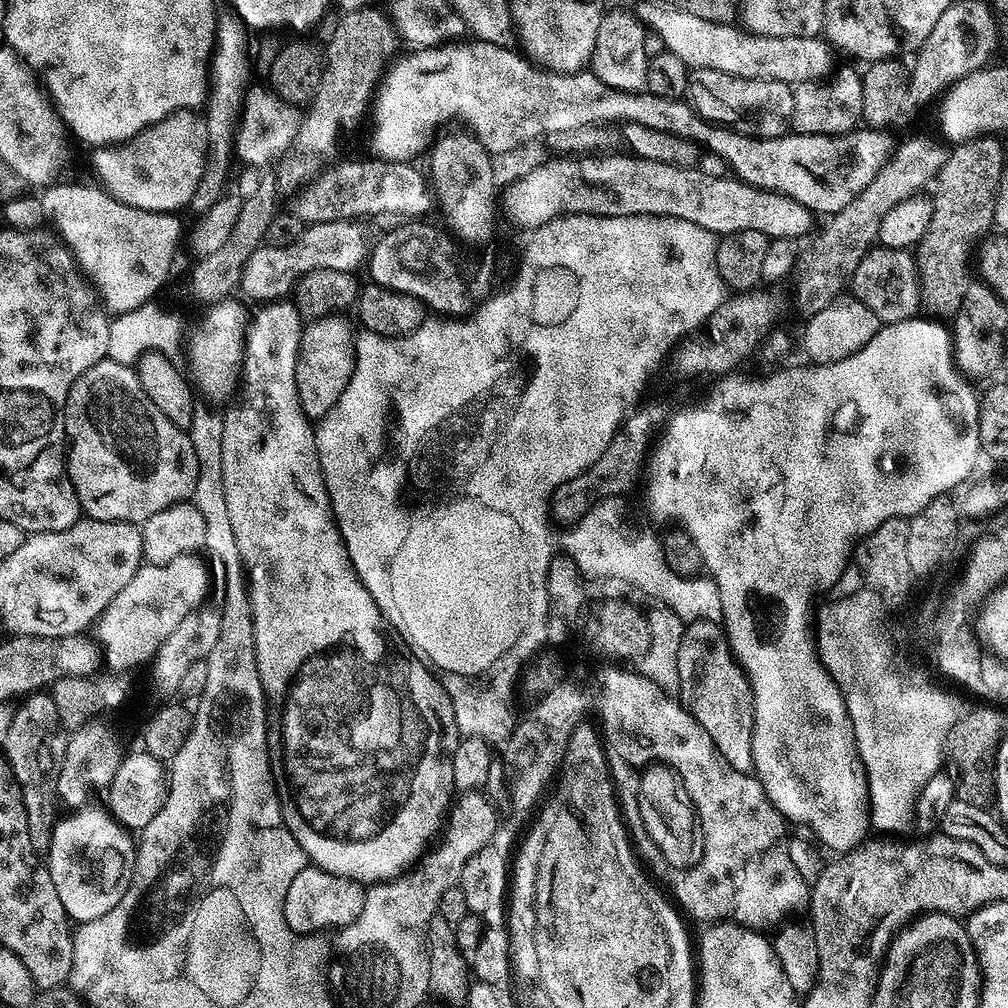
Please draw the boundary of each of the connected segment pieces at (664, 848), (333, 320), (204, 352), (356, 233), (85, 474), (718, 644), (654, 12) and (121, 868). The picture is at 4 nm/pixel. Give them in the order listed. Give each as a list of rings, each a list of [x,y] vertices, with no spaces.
[[[651,763],[640,776],[640,808],[644,811],[644,824],[652,835],[658,851],[664,860],[676,870],[692,868],[700,860],[702,830],[696,819],[696,808],[680,781],[675,768],[666,764]]]
[[[343,315],[328,316],[315,320],[303,329],[300,338],[300,361],[296,364],[298,398],[309,421],[320,422],[338,402],[342,390],[352,377],[356,365],[354,355],[354,331],[344,321]]]
[[[235,299],[222,300],[207,309],[204,321],[196,328],[192,336],[192,345],[188,348],[188,356],[192,359],[192,372],[196,375],[195,387],[205,392],[212,400],[224,400],[228,395],[235,393],[242,371],[242,357],[244,354],[244,334],[246,331],[246,315],[240,304],[235,304]]]
[[[335,220],[310,224],[304,233],[290,246],[275,248],[269,244],[256,248],[254,254],[244,267],[240,279],[239,291],[245,292],[252,300],[259,302],[280,302],[284,296],[295,289],[296,283],[303,275],[316,272],[318,269],[338,270],[339,272],[355,273],[356,267],[363,265],[370,255],[370,239],[364,233],[363,223],[355,220]]]
[[[107,358],[99,360],[77,380],[64,407],[66,471],[85,517],[93,520],[117,520],[137,526],[154,518],[162,510],[193,499],[200,480],[200,460],[189,433],[174,426],[142,390],[135,367]]]
[[[693,620],[687,625],[682,634],[682,646],[678,646],[678,682],[680,691],[678,699],[689,714],[696,719],[698,726],[710,734],[714,746],[734,766],[734,770],[751,773],[753,771],[754,750],[752,743],[755,740],[755,702],[753,700],[752,683],[744,667],[737,659],[732,647],[728,644],[728,637],[720,624]]]
[[[660,4],[642,5],[638,20],[641,25],[652,27],[660,35],[664,43],[661,45],[690,70],[705,68],[747,80],[769,80],[795,86],[815,79],[828,64],[829,45],[815,36],[761,36],[752,30],[743,32],[733,23],[719,24],[696,18],[692,10],[675,6],[663,8]]]
[[[85,806],[75,811],[64,821],[59,821],[53,829],[52,841],[46,853],[48,859],[47,879],[54,886],[58,898],[62,898],[62,906],[66,910],[69,921],[83,922],[102,918],[122,898],[122,894],[127,890],[128,883],[132,880],[132,867],[136,865],[136,844],[130,837],[129,829],[121,827],[113,820],[103,807],[92,808]]]

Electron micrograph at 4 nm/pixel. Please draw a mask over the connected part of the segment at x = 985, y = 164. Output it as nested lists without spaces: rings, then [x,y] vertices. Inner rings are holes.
[[[981,134],[957,143],[949,151],[946,162],[934,181],[930,192],[930,226],[914,249],[916,269],[920,272],[922,302],[929,315],[938,318],[955,316],[969,286],[974,283],[972,255],[976,252],[976,243],[980,239],[983,241],[989,235],[988,231],[993,231],[1000,182],[1006,176],[1004,148],[996,140],[999,139],[995,135]]]

